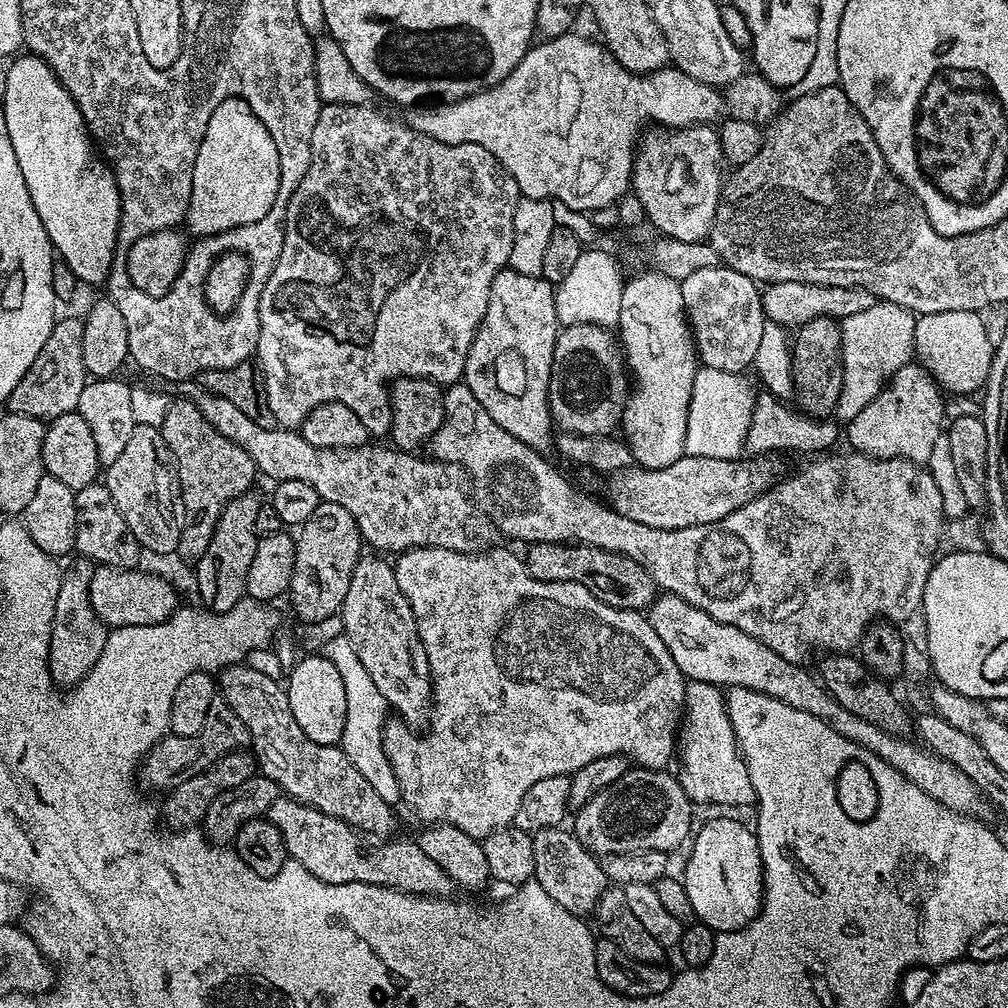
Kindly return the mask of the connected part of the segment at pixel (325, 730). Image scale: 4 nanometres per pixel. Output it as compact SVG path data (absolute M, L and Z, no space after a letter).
M308 654L305 660L298 660L291 665L292 673L286 679L294 722L302 726L306 738L319 744L339 745L342 726L346 726L346 686L342 686L342 674L322 654Z

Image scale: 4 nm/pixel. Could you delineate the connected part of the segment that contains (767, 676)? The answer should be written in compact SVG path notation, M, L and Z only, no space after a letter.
M672 592L657 595L646 612L650 626L654 626L654 634L662 638L666 650L670 650L670 658L678 662L678 670L688 680L710 682L717 686L729 688L749 688L755 692L766 694L770 698L778 698L778 702L786 702L786 706L794 706L794 710L806 710L814 718L818 718L826 726L830 726L849 745L857 744L865 748L875 759L881 760L887 767L901 772L906 779L914 782L925 797L937 800L941 809L949 808L957 812L960 818L980 818L990 809L990 802L970 782L958 766L946 762L935 752L910 744L910 740L899 736L891 736L886 730L866 722L866 718L858 718L858 714L850 714L824 689L815 675L807 672L804 664L786 662L782 654L774 654L770 646L758 642L750 634L730 626L726 622L718 622L718 618L710 618L706 610L698 610L698 606L690 606L682 598Z

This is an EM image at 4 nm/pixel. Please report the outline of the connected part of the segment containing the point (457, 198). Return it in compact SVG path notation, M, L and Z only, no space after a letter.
M371 103L324 104L323 107L321 107L320 113L318 114L318 122L314 122L314 134L312 135L312 141L310 142L312 161L306 170L306 174L302 178L302 182L298 182L298 186L294 190L294 194L286 206L282 254L278 254L278 262L274 266L274 270L270 270L270 278L266 278L266 286L262 286L262 294L258 298L258 342L256 343L254 360L258 365L260 375L264 377L266 402L270 402L270 410L274 410L276 423L282 428L291 428L293 430L299 429L300 423L305 420L318 405L325 404L326 402L342 402L342 406L350 406L350 410L354 410L354 414L358 414L362 426L366 426L369 437L387 437L392 431L392 403L388 397L392 381L400 379L401 376L409 376L410 378L426 378L427 380L433 380L435 384L441 386L457 383L457 381L463 377L464 367L466 366L466 354L470 354L470 346L474 342L476 331L480 328L482 318L486 314L487 298L490 294L491 283L494 282L495 276L499 274L500 271L509 267L508 259L510 258L511 248L514 246L515 208L518 206L522 197L518 190L518 186L514 182L514 178L500 165L498 158L494 158L494 154L490 154L490 150L486 150L486 146L438 142L438 138L430 138L426 134L414 130L403 119L395 120L394 117L387 116L386 113L379 112L378 109L372 107L373 105Z

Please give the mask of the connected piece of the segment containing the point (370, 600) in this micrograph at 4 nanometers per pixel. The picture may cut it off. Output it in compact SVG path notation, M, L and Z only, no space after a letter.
M380 554L361 555L350 578L350 590L346 590L346 602L340 607L338 615L344 620L344 635L354 650L358 650L358 659L362 661L362 666L366 666L382 698L386 698L389 709L394 710L409 728L420 730L429 723L432 715L430 662L426 658L426 646L422 646L422 638L418 634L414 610L410 610L410 602L406 602L406 594L402 594L398 586L395 567L384 560L387 559Z

